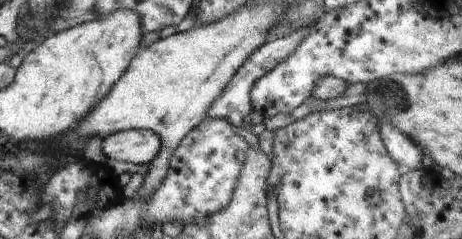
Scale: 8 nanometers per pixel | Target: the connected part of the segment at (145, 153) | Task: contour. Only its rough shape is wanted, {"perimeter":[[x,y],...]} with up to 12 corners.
{"perimeter":[[119,130],[101,147],[106,159],[149,165],[161,150],[151,130]]}

